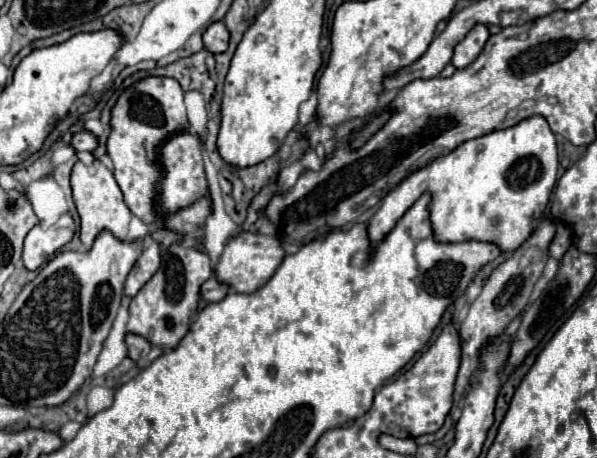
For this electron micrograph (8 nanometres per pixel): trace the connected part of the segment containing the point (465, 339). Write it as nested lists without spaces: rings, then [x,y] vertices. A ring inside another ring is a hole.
[[[543,220],[539,224],[539,228],[531,234],[529,240],[525,240],[525,244],[521,244],[521,248],[517,248],[513,252],[511,258],[507,258],[503,264],[499,264],[489,280],[485,282],[481,294],[477,296],[477,300],[471,304],[469,308],[469,314],[467,318],[463,320],[463,324],[459,326],[459,334],[461,334],[461,362],[455,381],[455,390],[457,390],[457,396],[461,396],[465,392],[466,386],[473,372],[477,369],[479,364],[479,348],[493,340],[495,336],[499,336],[507,324],[525,308],[529,296],[531,296],[531,290],[537,282],[537,278],[541,276],[543,272],[543,266],[545,266],[545,260],[549,258],[549,242],[551,238],[555,236],[555,222],[553,220]],[[533,248],[535,248],[535,270],[533,270]]]

